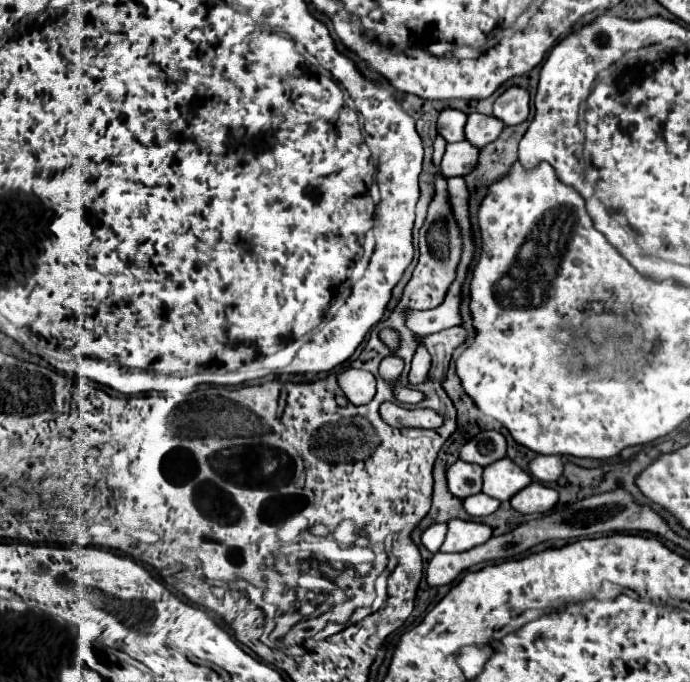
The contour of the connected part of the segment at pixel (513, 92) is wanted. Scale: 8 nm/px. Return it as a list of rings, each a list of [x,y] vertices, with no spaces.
[[[519,85],[509,87],[493,103],[493,115],[499,117],[505,125],[517,125],[529,115],[529,91]]]

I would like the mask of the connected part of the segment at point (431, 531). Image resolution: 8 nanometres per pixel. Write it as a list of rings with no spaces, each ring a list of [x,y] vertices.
[[[437,523],[437,525],[431,525],[423,535],[421,535],[421,541],[423,545],[431,551],[431,553],[437,553],[445,541],[445,535],[447,535],[447,525],[445,523]]]

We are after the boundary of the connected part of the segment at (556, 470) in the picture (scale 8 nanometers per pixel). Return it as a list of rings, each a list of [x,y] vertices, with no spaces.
[[[537,455],[529,463],[529,471],[543,483],[557,481],[563,475],[563,461],[557,455]]]

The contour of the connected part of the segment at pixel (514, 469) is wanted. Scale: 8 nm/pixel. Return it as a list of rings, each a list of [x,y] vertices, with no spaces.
[[[509,457],[487,465],[483,471],[483,493],[499,501],[509,501],[519,489],[527,487],[529,483],[531,477]]]

